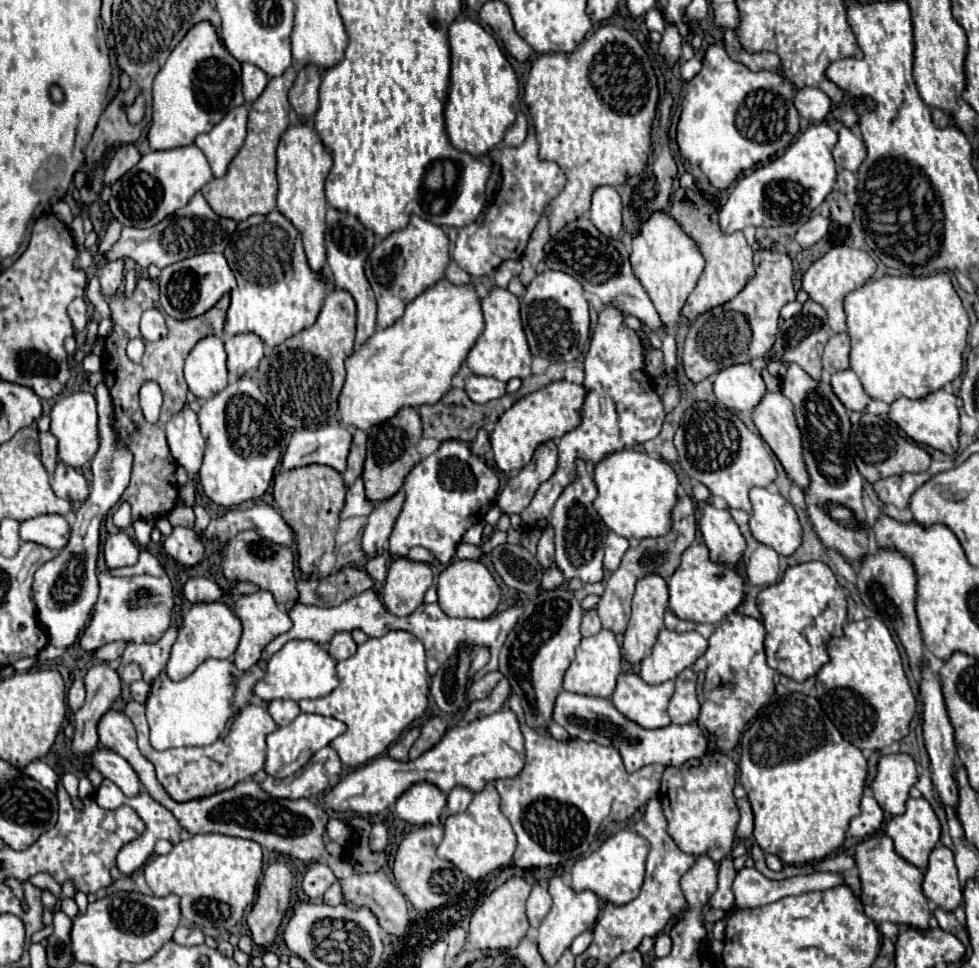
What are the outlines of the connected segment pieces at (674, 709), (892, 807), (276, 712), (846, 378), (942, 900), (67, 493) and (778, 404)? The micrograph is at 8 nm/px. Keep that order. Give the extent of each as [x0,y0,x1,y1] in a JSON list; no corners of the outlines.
[[669,669,699,725],[871,755,917,815],[267,699,301,727],[829,369,871,411],[923,845,961,911],[51,463,89,503],[753,393,809,491]]

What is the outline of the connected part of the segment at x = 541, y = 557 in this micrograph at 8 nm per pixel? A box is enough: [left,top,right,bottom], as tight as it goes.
[535,525,555,569]

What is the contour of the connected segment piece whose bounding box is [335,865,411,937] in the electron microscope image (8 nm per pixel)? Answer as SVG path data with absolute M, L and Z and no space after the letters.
M341 865L341 869L335 867L335 875L337 875L337 879L339 879L341 887L343 887L345 901L351 903L351 905L357 905L357 907L369 907L373 911L373 915L377 915L377 923L381 923L381 929L385 933L401 937L409 929L411 917L409 917L407 899L401 895L399 889L395 889L391 879L383 871L355 875L349 865Z

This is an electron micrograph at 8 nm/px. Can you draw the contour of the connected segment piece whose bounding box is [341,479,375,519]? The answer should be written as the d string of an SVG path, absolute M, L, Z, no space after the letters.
M357 479L351 489L347 489L347 499L345 499L345 507L343 507L343 513L341 517L347 519L347 517L361 517L361 515L369 515L373 511L375 503L367 499L365 495L365 489L363 489L363 481Z

